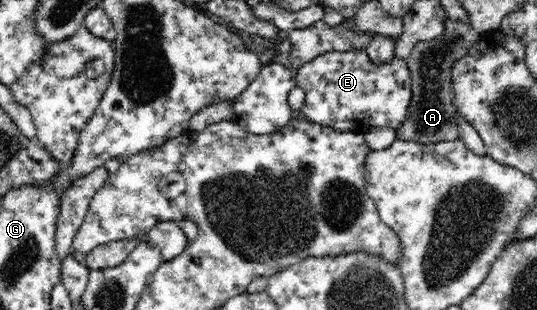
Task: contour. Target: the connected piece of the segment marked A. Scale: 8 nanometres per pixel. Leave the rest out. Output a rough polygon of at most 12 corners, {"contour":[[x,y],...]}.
{"contour":[[447,18],[406,57],[413,99],[399,139],[460,139],[452,67],[481,34]]}

